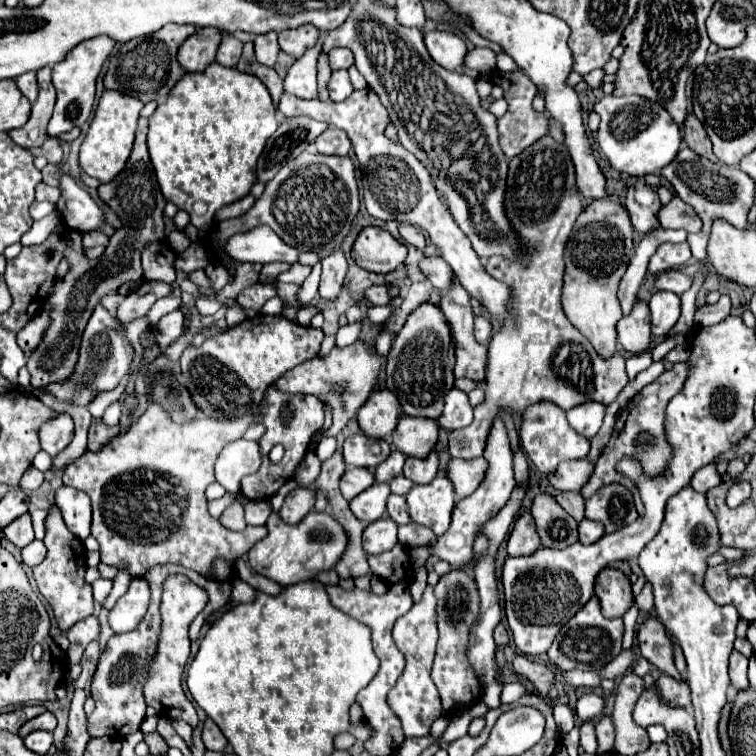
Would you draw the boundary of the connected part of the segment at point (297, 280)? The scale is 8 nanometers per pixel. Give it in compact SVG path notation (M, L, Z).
M293 266L289 272L279 274L279 282L293 282L293 284L303 284L303 280L309 276L312 271L311 266Z

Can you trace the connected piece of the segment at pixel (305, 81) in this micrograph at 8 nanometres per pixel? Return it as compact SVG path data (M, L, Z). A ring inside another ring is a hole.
M321 32L317 44L309 48L301 58L295 60L295 64L287 70L285 78L285 90L297 98L313 100L317 98L317 56L323 48L327 32Z

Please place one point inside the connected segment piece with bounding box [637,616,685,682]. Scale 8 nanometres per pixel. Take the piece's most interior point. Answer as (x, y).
(655, 645)

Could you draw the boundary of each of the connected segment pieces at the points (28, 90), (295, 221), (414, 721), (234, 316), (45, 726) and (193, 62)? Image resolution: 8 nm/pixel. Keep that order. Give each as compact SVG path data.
M27 72L19 78L15 78L19 90L29 98L29 102L33 104L37 100L37 80L35 80L35 72Z
M303 152L299 158L285 164L283 170L279 170L271 182L267 182L263 196L255 202L255 206L247 214L219 222L215 234L219 238L219 250L221 250L223 242L233 234L247 232L261 224L267 224L279 238L285 238L291 246L303 252L313 250L317 254L329 254L343 244L343 238L349 236L357 210L359 210L359 190L351 158Z
M427 586L423 592L423 600L413 604L413 608L405 616L401 616L393 628L395 644L407 658L407 666L401 678L397 680L395 688L389 692L387 702L393 714L401 720L405 738L429 736L431 724L443 714L439 692L431 680L431 664L433 664L435 642L437 642L437 610L435 608L437 608L437 598L433 594L433 586Z
M234 302L234 307L229 308L226 313L226 321L229 328L236 326L247 319L243 310Z
M45 712L45 714L41 714L41 716L37 716L37 718L29 720L29 722L25 722L25 724L19 728L17 734L23 738L23 736L27 736L27 734L33 732L33 730L47 730L47 732L53 732L55 726L57 726L57 718L55 718L55 714Z
M213 26L199 28L179 48L179 64L189 72L201 72L215 62L217 48L221 44L221 32Z

